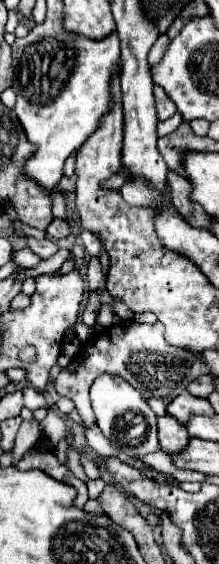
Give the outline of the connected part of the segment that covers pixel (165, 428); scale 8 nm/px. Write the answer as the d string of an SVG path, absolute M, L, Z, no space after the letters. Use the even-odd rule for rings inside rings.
M171 416L157 418L157 436L159 436L159 446L163 452L173 454L175 450L183 450L189 442L187 430Z

